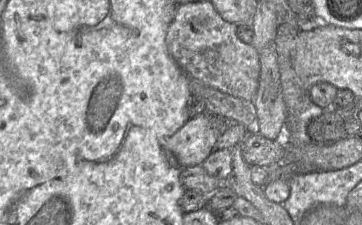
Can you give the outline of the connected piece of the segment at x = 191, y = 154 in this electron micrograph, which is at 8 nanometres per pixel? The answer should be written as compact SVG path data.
M207 112L189 118L179 130L168 139L167 147L184 168L201 165L214 150L215 131Z

